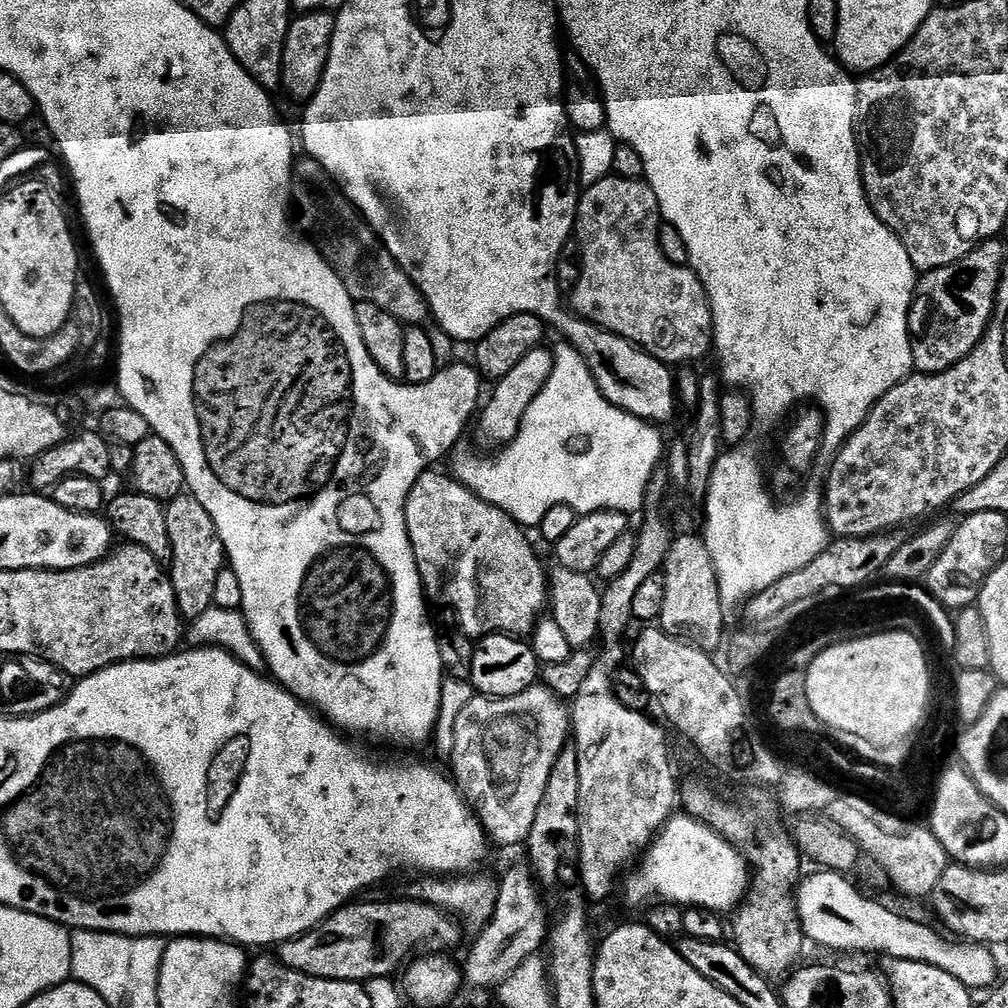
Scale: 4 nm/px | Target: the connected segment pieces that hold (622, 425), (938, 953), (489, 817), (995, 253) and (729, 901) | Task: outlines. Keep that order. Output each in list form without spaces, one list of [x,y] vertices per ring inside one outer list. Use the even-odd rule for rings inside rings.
[[[560,342],[554,348],[554,362],[549,380],[530,402],[514,439],[495,454],[479,460],[472,452],[453,455],[451,475],[465,484],[478,498],[502,510],[528,530],[539,529],[543,515],[556,504],[565,504],[577,514],[623,512],[633,514],[645,505],[648,484],[664,454],[662,440],[655,425],[629,412],[623,412],[601,394],[594,378],[576,348]]]
[[[816,870],[816,873],[814,873],[813,876],[805,875],[803,879],[800,880],[794,893],[796,897],[796,915],[800,917],[800,927],[804,929],[805,937],[807,937],[811,943],[813,940],[814,943],[821,944],[824,948],[833,948],[836,952],[881,952],[881,954],[884,955],[884,958],[891,958],[894,960],[913,960],[914,962],[922,962],[925,960],[928,964],[933,964],[942,970],[946,970],[946,974],[954,974],[958,978],[958,982],[962,982],[970,990],[977,990],[976,988],[984,988],[983,990],[988,990],[997,983],[998,977],[996,977],[996,975],[999,974],[1000,968],[996,965],[996,956],[992,953],[995,951],[993,951],[991,947],[982,944],[973,944],[971,942],[957,942],[955,939],[952,939],[953,941],[943,940],[943,938],[940,937],[930,925],[919,924],[916,920],[907,920],[906,917],[899,916],[896,912],[891,912],[886,905],[879,904],[876,900],[867,900],[867,898],[864,897],[863,894],[860,893],[848,880],[851,879],[849,879],[847,875],[838,872],[829,872],[827,870]]]
[[[533,686],[517,696],[501,696],[499,698],[489,698],[487,696],[477,695],[476,700],[472,700],[456,716],[456,725],[452,728],[452,772],[451,779],[457,788],[460,789],[461,796],[468,803],[469,808],[476,814],[484,832],[488,835],[489,841],[496,844],[520,844],[523,845],[530,834],[530,826],[534,826],[534,814],[538,814],[538,802],[542,802],[542,794],[546,794],[546,782],[550,778],[550,770],[554,770],[554,762],[558,754],[570,738],[570,708],[565,701],[552,693],[543,686]]]
[[[993,238],[990,240],[983,240],[976,247],[970,249],[965,256],[958,258],[958,262],[954,262],[950,266],[942,266],[935,268],[933,272],[923,273],[919,277],[916,285],[916,294],[912,298],[912,309],[908,312],[908,336],[912,340],[912,366],[917,373],[927,374],[929,372],[944,372],[947,368],[953,368],[962,358],[966,358],[974,350],[974,346],[984,336],[984,332],[990,326],[988,320],[994,316],[994,309],[996,306],[996,287],[1000,284],[1000,273],[1005,271],[1006,264],[1004,264],[1004,244],[1003,239]]]
[[[687,814],[673,815],[666,821],[652,837],[638,863],[640,865],[628,877],[623,877],[624,900],[628,904],[647,905],[657,900],[728,914],[744,899],[750,883],[750,869],[740,851],[710,826]]]

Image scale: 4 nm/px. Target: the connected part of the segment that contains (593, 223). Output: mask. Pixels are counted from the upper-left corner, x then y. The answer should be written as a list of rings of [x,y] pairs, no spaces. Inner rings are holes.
[[[609,174],[604,180],[594,182],[593,185],[585,187],[579,193],[578,203],[576,206],[577,217],[582,218],[582,228],[584,224],[584,237],[578,240],[580,246],[580,277],[578,282],[571,285],[572,304],[570,300],[570,308],[575,315],[581,316],[584,320],[588,320],[592,324],[597,324],[599,328],[604,328],[608,332],[613,332],[616,336],[621,336],[623,340],[630,341],[642,351],[648,352],[656,360],[660,360],[669,366],[688,366],[694,361],[703,358],[707,352],[713,347],[712,342],[712,311],[708,305],[708,295],[702,286],[702,282],[692,271],[691,267],[675,264],[670,262],[662,254],[660,249],[660,225],[662,217],[660,215],[660,207],[658,206],[658,198],[654,198],[654,190],[643,179],[631,180],[630,178],[622,178]]]

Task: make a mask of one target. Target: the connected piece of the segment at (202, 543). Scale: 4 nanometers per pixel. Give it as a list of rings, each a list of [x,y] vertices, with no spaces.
[[[181,494],[167,501],[166,530],[170,538],[172,555],[170,557],[170,579],[176,595],[177,610],[185,621],[198,618],[207,608],[213,607],[215,579],[226,568],[226,557],[220,536],[216,533],[210,514],[191,494]]]

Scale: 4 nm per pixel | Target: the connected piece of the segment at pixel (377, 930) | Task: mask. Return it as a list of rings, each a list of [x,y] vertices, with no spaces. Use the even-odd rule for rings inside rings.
[[[388,900],[385,904],[349,903],[327,916],[317,928],[279,945],[278,959],[290,970],[318,978],[367,982],[383,976],[391,977],[392,972],[401,971],[416,947],[440,954],[448,950],[444,948],[452,948],[460,940],[461,925],[449,913],[417,900]]]

